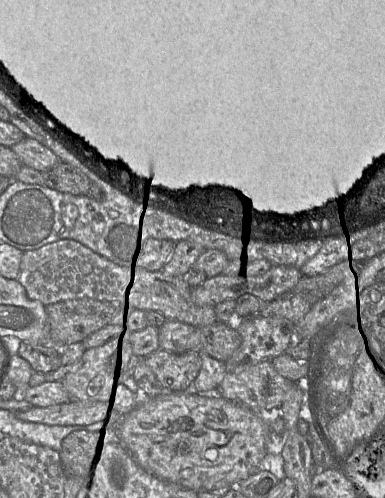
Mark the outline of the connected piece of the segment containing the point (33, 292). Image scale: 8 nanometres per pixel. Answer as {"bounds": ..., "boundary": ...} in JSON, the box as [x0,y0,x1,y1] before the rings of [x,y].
{"bounds":[17,239,135,306],"boundary":[[[61,239],[48,243],[36,250],[24,251],[17,280],[25,288],[30,299],[38,300],[45,306],[73,299],[94,299],[107,302],[118,301],[135,287],[133,268],[116,264],[72,239]]]}

